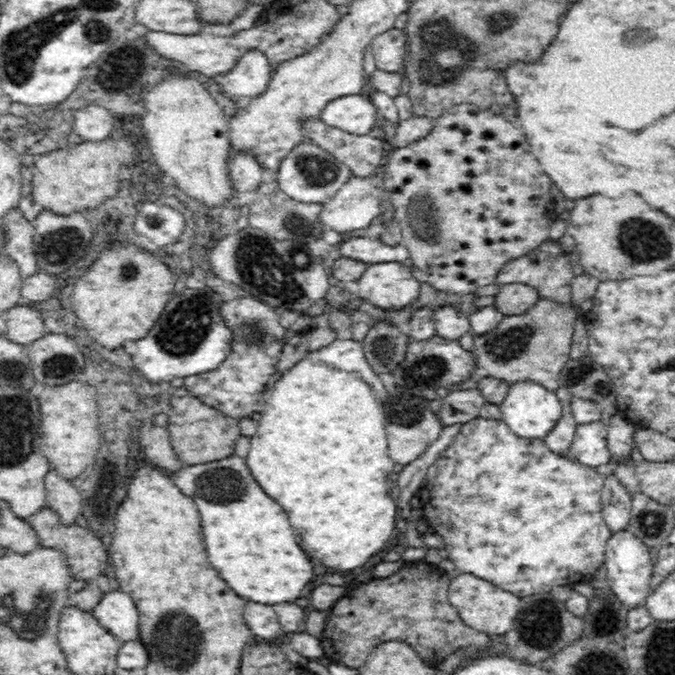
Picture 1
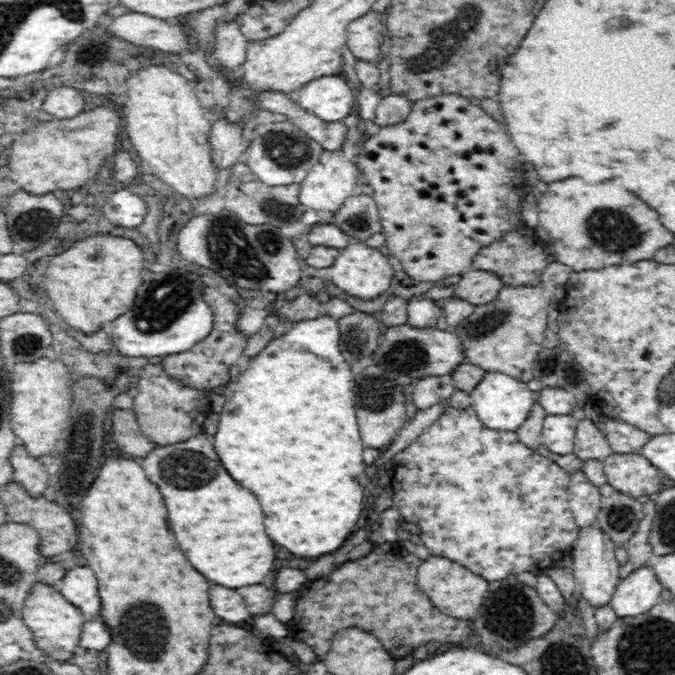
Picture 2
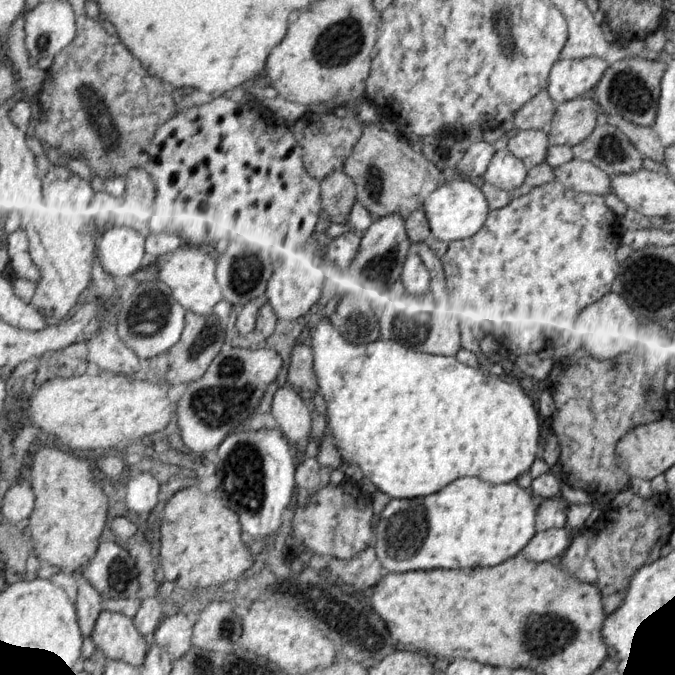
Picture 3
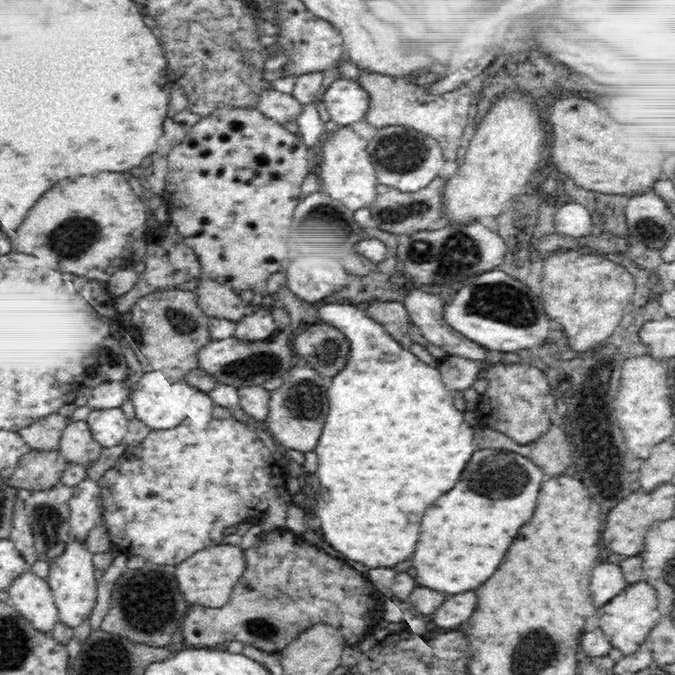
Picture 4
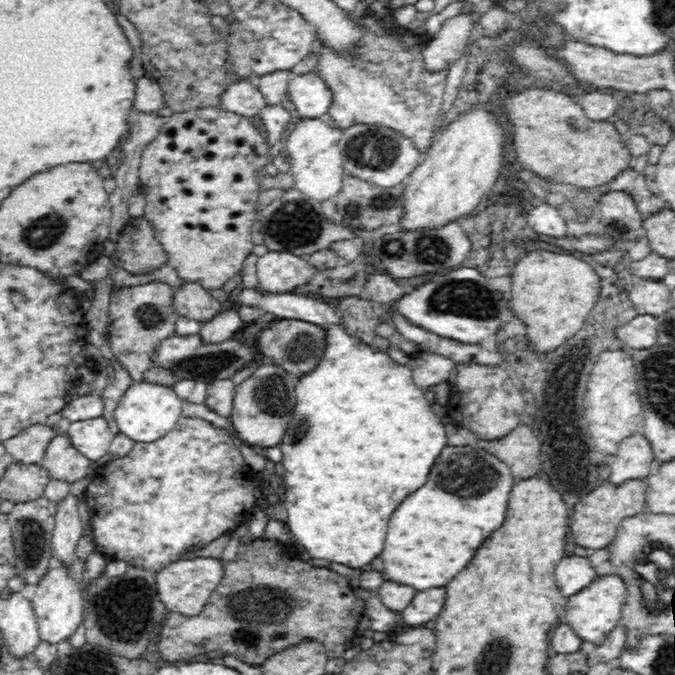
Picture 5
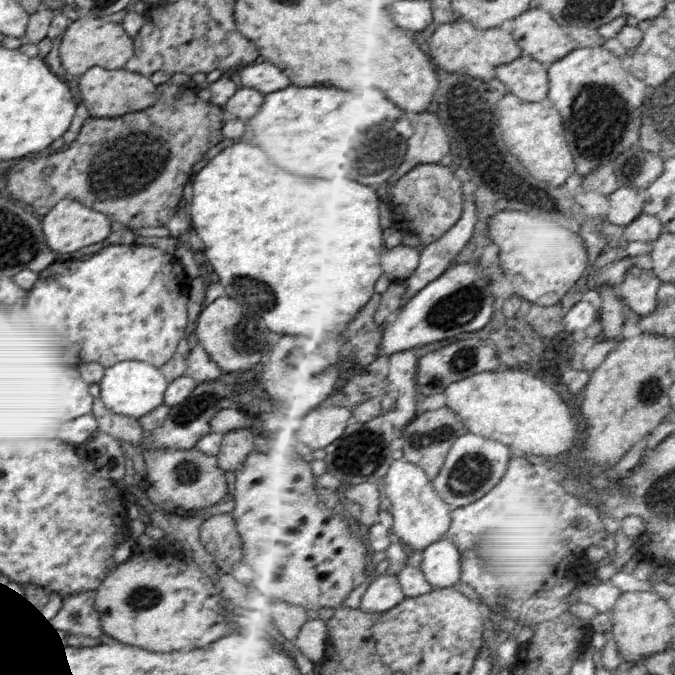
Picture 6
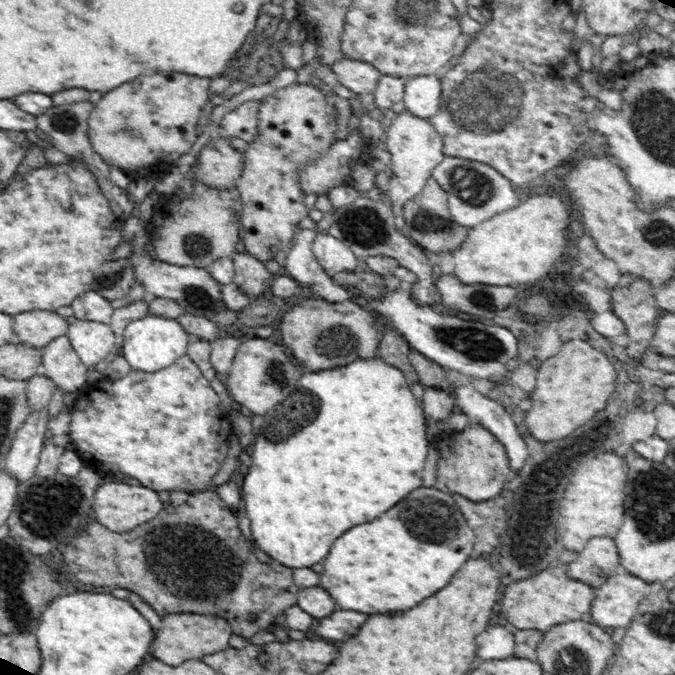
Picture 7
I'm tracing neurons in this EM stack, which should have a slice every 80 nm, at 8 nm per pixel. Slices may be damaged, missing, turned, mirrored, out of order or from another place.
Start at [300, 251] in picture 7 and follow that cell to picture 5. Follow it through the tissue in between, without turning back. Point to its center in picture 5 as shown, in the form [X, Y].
[361, 431]

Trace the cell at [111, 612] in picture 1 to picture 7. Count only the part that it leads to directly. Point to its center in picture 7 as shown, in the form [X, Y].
[497, 643]

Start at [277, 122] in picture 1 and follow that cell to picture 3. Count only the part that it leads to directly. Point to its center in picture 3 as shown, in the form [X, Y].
[61, 245]

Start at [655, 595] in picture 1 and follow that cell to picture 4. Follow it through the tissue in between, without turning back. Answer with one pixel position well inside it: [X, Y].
[31, 596]

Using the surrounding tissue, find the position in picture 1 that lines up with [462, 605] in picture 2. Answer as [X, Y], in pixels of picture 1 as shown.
[496, 617]

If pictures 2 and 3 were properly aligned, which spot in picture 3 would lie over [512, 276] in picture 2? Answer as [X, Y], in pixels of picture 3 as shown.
[342, 151]

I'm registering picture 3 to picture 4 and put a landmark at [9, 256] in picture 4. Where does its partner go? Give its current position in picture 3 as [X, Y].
[388, 12]

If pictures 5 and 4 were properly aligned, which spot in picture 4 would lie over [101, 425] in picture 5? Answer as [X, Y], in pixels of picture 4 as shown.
[118, 415]

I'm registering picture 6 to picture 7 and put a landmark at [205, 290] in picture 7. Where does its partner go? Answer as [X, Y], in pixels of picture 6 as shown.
[189, 430]

